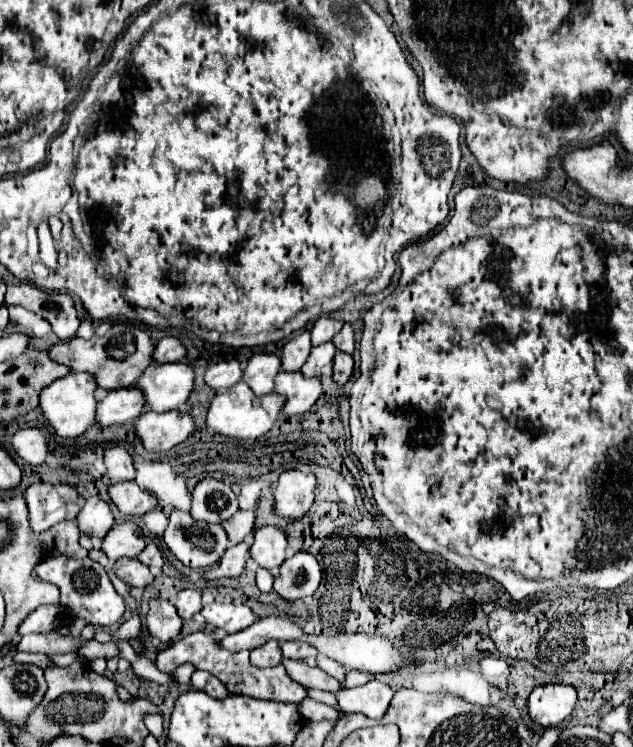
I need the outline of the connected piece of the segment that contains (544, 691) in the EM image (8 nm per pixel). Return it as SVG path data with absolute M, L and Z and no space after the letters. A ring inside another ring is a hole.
M547 684L537 686L527 700L527 710L531 720L549 728L559 726L565 718L571 716L577 702L577 692L573 686L565 684Z

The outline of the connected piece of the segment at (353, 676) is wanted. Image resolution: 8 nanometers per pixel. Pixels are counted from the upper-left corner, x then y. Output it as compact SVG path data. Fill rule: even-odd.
M347 672L347 682L345 686L347 688L353 688L353 686L363 686L367 682L371 682L375 676L373 674L367 674L367 672Z

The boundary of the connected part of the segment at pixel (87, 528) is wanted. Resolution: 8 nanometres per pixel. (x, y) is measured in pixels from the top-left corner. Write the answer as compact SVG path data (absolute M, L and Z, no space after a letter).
M87 498L75 520L81 534L97 538L105 538L105 532L109 532L109 528L115 522L109 504L103 502L101 498Z

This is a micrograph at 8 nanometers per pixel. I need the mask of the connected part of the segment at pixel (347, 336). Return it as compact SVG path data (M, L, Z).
M345 324L341 328L341 332L331 342L335 344L337 350L347 352L347 354L353 354L353 350L355 350L355 334L353 334L353 328L349 324Z

